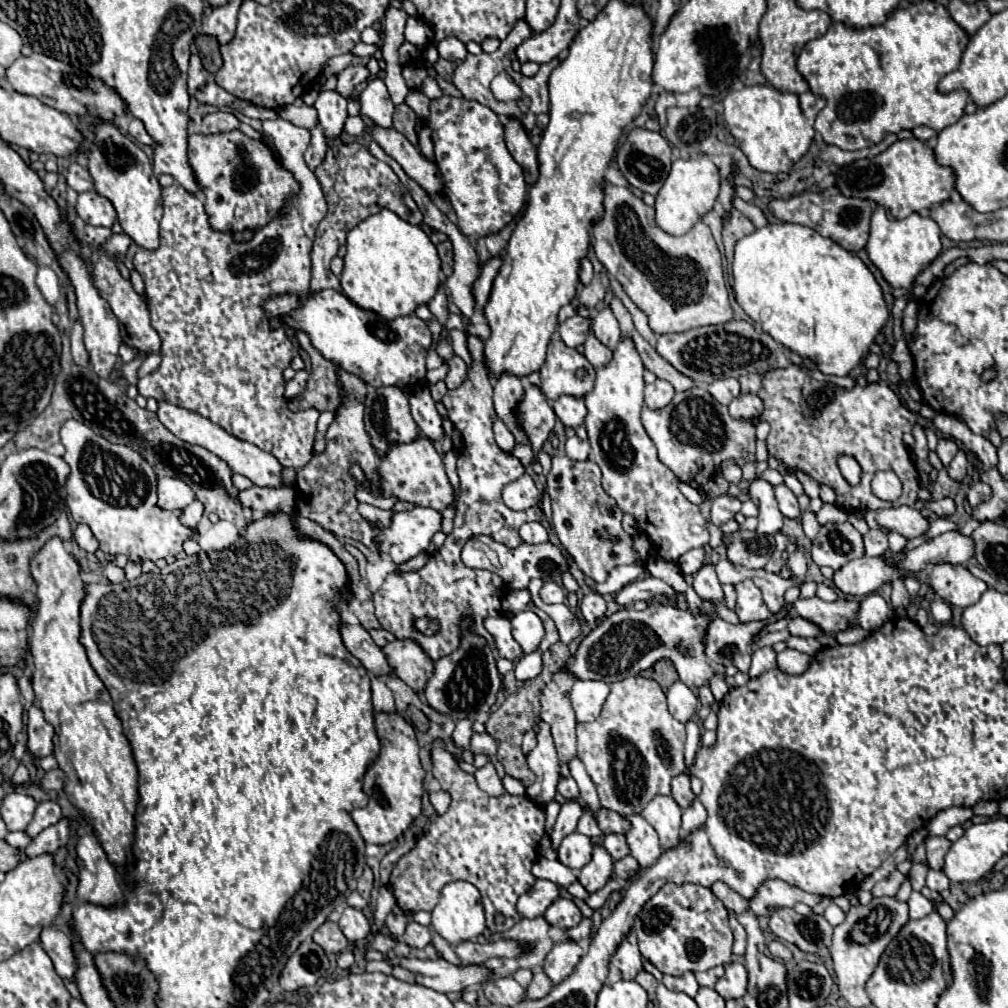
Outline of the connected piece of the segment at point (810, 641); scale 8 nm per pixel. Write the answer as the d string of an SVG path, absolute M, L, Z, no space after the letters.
M790 636L786 640L786 646L794 648L794 650L800 650L800 652L804 652L808 656L814 656L822 648L816 638L794 638L794 636Z

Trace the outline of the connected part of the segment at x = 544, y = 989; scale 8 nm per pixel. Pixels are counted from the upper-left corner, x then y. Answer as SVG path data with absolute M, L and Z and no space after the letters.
M540 972L540 974L534 974L532 982L526 988L526 996L524 998L538 1000L538 998L544 998L550 990L552 990L552 982L548 980L548 976L544 972Z

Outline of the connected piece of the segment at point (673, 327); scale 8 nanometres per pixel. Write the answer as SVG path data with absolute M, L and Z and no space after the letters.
M604 182L602 192L604 192L604 216L592 222L592 248L596 252L596 258L608 270L608 274L622 284L630 300L648 314L650 328L656 334L686 332L698 326L724 324L734 318L728 300L728 290L724 284L722 258L712 238L712 232L710 228L706 228L704 222L696 222L684 236L672 236L658 226L654 208L646 206L642 198L634 196L628 188Z

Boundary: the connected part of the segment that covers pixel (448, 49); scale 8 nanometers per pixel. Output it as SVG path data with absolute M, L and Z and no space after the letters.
M444 38L436 48L444 60L464 60L468 56L466 46L458 38Z

